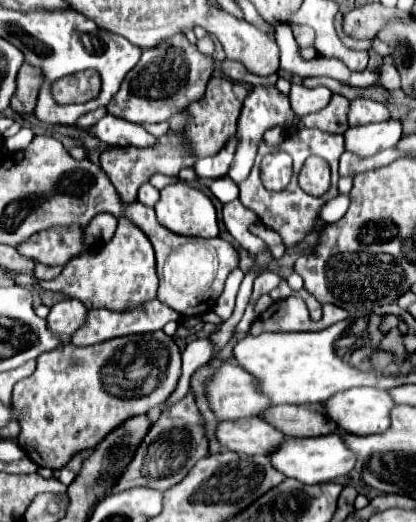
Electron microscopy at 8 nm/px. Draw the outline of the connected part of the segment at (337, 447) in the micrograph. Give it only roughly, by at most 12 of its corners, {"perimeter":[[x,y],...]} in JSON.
{"perimeter":[[337,433],[285,437],[269,461],[307,485],[355,467]]}

